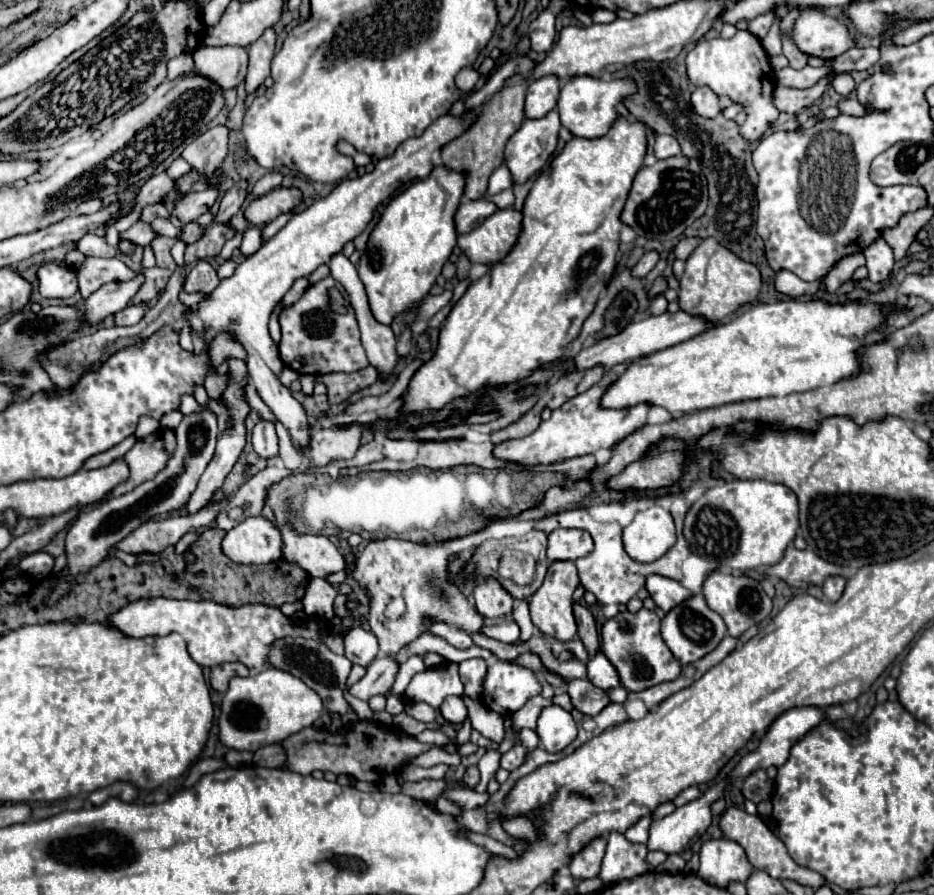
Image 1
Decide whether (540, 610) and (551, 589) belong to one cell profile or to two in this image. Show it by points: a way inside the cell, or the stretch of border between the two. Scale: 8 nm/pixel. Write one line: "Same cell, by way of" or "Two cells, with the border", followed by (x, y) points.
Same cell, by way of (542, 593)

